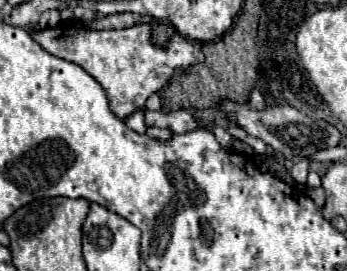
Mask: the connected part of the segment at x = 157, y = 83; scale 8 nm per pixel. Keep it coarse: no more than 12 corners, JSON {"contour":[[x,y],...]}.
{"contour":[[152,25],[34,33],[44,51],[80,65],[124,119],[176,71],[204,59]]}

